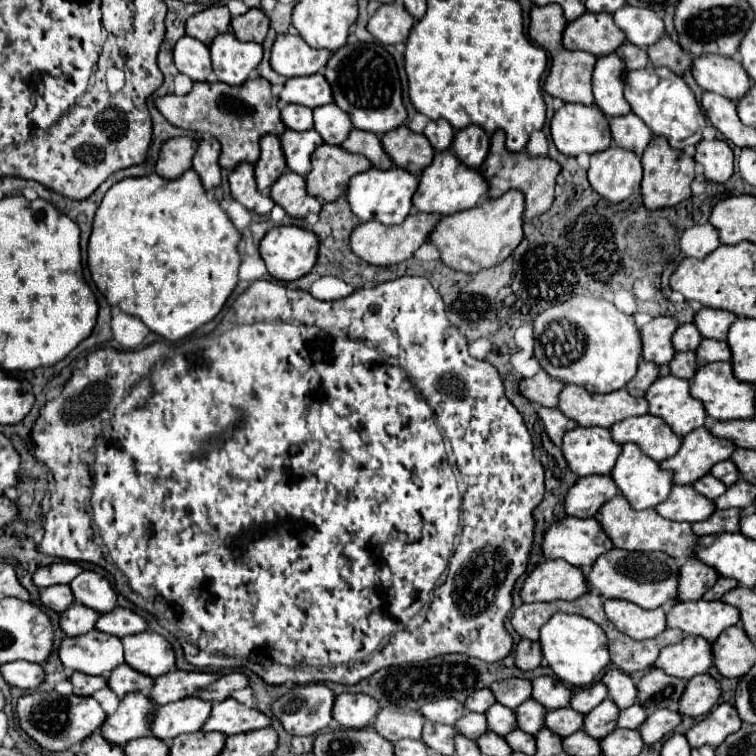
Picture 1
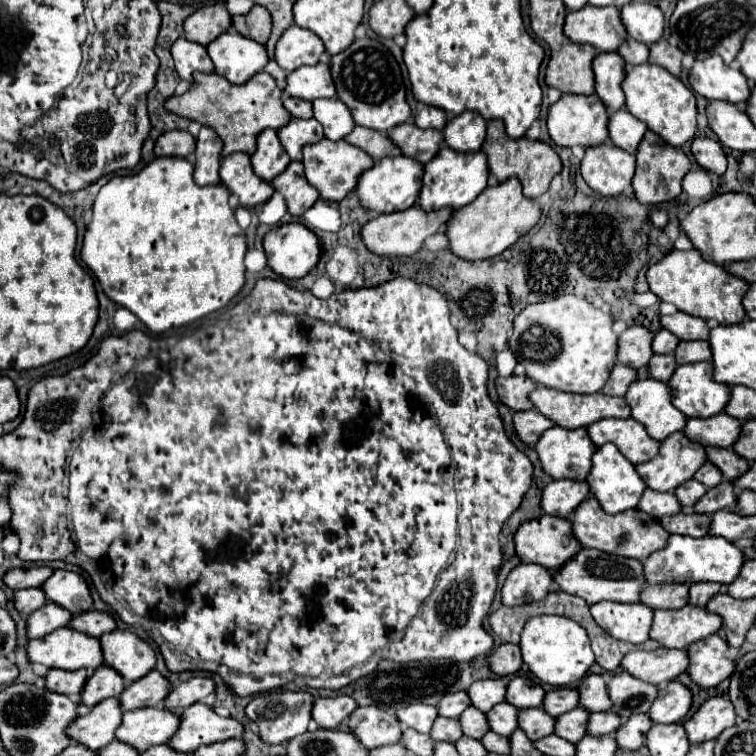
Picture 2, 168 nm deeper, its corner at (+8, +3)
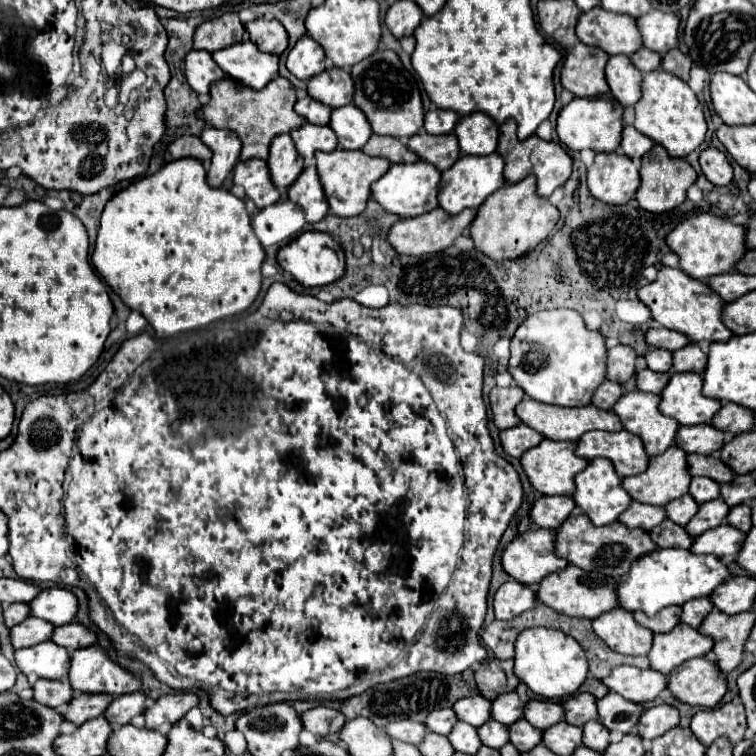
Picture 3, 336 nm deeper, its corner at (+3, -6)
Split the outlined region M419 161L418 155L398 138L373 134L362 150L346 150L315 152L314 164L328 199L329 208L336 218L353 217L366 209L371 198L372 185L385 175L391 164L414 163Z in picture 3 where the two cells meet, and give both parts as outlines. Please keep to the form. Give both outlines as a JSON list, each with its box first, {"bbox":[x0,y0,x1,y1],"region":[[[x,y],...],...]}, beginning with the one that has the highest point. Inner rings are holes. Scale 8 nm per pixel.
[{"bbox":[362,134,419,164],"region":[[[373,134],[362,150],[372,157],[383,157],[391,164],[414,163],[419,161],[418,155],[398,138]]]},{"bbox":[314,148,391,218],"region":[[[337,148],[335,151],[315,152],[314,164],[328,199],[329,208],[336,218],[353,217],[366,209],[371,198],[372,185],[388,172],[391,162],[383,157],[372,157],[361,150],[346,150]]]}]

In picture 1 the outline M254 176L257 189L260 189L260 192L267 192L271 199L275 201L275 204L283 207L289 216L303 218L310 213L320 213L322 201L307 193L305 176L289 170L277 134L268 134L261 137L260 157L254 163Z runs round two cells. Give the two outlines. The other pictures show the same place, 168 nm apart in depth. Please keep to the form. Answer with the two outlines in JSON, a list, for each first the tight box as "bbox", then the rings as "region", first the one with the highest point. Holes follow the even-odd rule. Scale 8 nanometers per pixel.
[{"bbox":[254,134,287,192],"region":[[[268,134],[260,139],[260,157],[254,163],[257,189],[267,192],[287,169],[285,154],[277,134]]]},{"bbox":[267,168,322,218],"region":[[[289,168],[267,193],[291,217],[303,218],[310,213],[318,214],[322,208],[322,201],[307,193],[305,176],[294,173]]]}]

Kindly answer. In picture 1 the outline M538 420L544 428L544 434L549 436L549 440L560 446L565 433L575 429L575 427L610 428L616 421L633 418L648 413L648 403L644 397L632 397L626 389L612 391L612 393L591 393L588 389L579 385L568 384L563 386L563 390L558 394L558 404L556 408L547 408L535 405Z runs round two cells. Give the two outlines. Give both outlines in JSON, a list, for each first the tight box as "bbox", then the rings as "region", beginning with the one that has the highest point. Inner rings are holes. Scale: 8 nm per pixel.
[{"bbox":[556,384,648,428],"region":[[[568,384],[563,386],[563,390],[558,394],[558,404],[556,406],[565,418],[575,421],[580,427],[599,426],[610,428],[616,421],[633,418],[648,413],[648,403],[644,397],[632,397],[626,389],[612,391],[612,393],[591,393],[588,389],[579,385]]]},{"bbox":[535,405,578,446],"region":[[[535,405],[535,409],[538,420],[540,420],[542,428],[544,428],[544,434],[549,436],[549,440],[555,446],[562,444],[562,438],[565,436],[565,433],[578,427],[575,421],[565,418],[558,408],[547,408]]]}]

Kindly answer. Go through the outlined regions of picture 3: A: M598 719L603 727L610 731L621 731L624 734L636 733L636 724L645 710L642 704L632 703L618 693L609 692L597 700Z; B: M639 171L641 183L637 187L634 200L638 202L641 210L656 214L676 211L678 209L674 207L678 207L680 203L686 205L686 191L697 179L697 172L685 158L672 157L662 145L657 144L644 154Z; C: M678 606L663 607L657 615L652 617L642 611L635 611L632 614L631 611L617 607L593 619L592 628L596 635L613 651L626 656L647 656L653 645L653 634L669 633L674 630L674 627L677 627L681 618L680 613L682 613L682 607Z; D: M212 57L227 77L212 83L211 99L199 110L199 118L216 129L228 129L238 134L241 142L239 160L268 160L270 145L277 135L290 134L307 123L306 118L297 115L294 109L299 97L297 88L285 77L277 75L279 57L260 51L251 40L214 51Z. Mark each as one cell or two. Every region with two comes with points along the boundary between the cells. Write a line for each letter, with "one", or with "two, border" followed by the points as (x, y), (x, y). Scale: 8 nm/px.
A: one
B: one
C: two, border (633, 614), (633, 618), (639, 624), (653, 633)
D: two, border (227, 76), (233, 77), (254, 89), (261, 89), (272, 78), (277, 76)

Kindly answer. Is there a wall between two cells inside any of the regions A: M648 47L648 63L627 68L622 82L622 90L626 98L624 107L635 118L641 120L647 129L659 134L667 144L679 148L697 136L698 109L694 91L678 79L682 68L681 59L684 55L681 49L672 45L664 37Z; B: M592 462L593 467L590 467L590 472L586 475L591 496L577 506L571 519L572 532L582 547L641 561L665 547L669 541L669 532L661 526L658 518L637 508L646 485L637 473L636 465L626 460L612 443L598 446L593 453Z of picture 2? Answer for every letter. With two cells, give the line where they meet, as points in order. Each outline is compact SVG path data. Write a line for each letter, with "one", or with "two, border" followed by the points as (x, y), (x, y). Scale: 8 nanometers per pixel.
A: two, border (647, 63), (661, 65), (677, 77)
B: two, border (591, 496), (608, 513), (617, 513), (624, 509), (636, 508)

